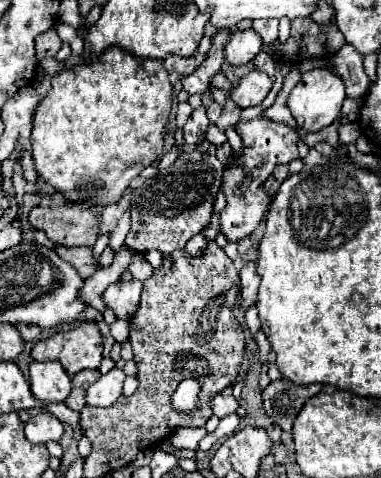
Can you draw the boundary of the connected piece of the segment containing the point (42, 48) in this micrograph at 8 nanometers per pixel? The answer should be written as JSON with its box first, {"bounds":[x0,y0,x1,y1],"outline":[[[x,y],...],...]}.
{"bounds":[36,24,62,60],"outline":[[[54,24],[48,32],[36,36],[36,56],[38,56],[38,60],[42,60],[46,56],[56,56],[60,46],[62,46],[62,40],[60,40],[60,36],[56,32],[56,24]]]}

